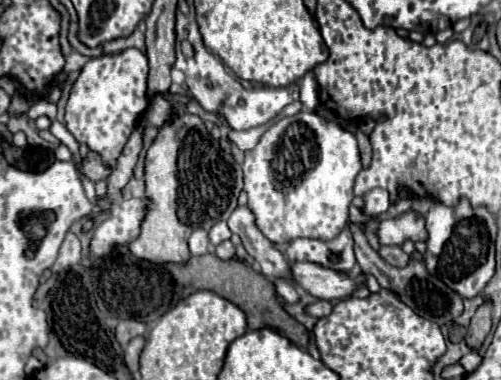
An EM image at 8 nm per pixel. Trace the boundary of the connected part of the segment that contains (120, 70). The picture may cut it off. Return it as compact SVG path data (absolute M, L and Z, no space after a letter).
M127 48L115 56L107 56L103 54L101 58L89 60L79 78L73 82L71 86L71 94L69 94L69 102L65 108L65 128L75 136L75 140L79 144L87 144L89 150L97 152L101 156L103 162L107 164L115 164L115 160L119 158L133 126L137 124L139 116L143 116L145 108L147 108L147 56L137 50L137 48Z

